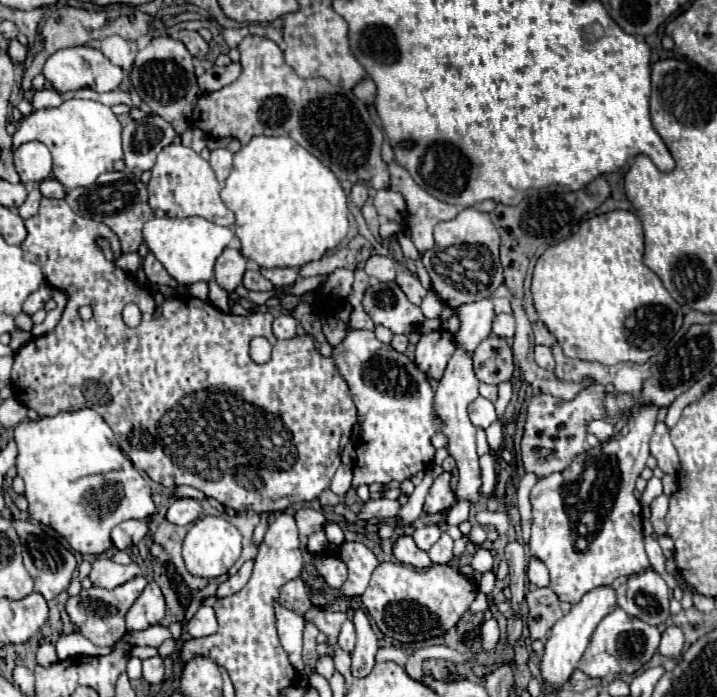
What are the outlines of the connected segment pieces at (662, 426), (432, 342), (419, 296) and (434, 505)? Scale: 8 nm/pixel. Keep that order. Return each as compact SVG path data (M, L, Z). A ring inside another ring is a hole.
M658 422L652 442L650 442L650 452L658 462L658 468L664 470L670 476L676 476L680 470L680 460L678 460L678 452L670 442L670 428L666 426L666 422Z
M436 330L430 334L422 334L420 342L416 344L416 366L434 380L440 380L444 368L454 354L456 338L448 330Z
M398 270L398 274L396 274L396 284L402 288L407 298L417 306L421 304L428 292L414 274L406 274L404 270Z
M442 472L434 480L434 484L432 484L432 488L430 488L428 496L426 496L426 502L424 502L424 510L422 510L424 516L438 514L440 510L448 508L454 502L454 494L452 494L450 482L452 482L452 474L450 472Z

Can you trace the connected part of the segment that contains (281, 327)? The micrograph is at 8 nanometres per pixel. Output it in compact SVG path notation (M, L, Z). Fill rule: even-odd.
M280 314L274 324L272 324L272 330L274 330L274 336L280 338L280 340L286 340L286 338L294 338L296 336L296 320L290 316L290 314Z

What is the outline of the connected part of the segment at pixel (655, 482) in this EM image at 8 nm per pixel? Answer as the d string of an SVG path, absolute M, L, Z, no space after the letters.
M650 478L644 494L640 496L640 502L642 502L644 506L648 506L648 504L650 504L656 496L660 496L660 494L662 494L662 480L660 480L660 478Z

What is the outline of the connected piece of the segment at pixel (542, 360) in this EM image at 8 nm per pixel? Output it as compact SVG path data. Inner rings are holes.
M536 346L536 362L538 362L538 366L542 366L546 370L554 370L554 366L556 366L554 356L548 346Z

